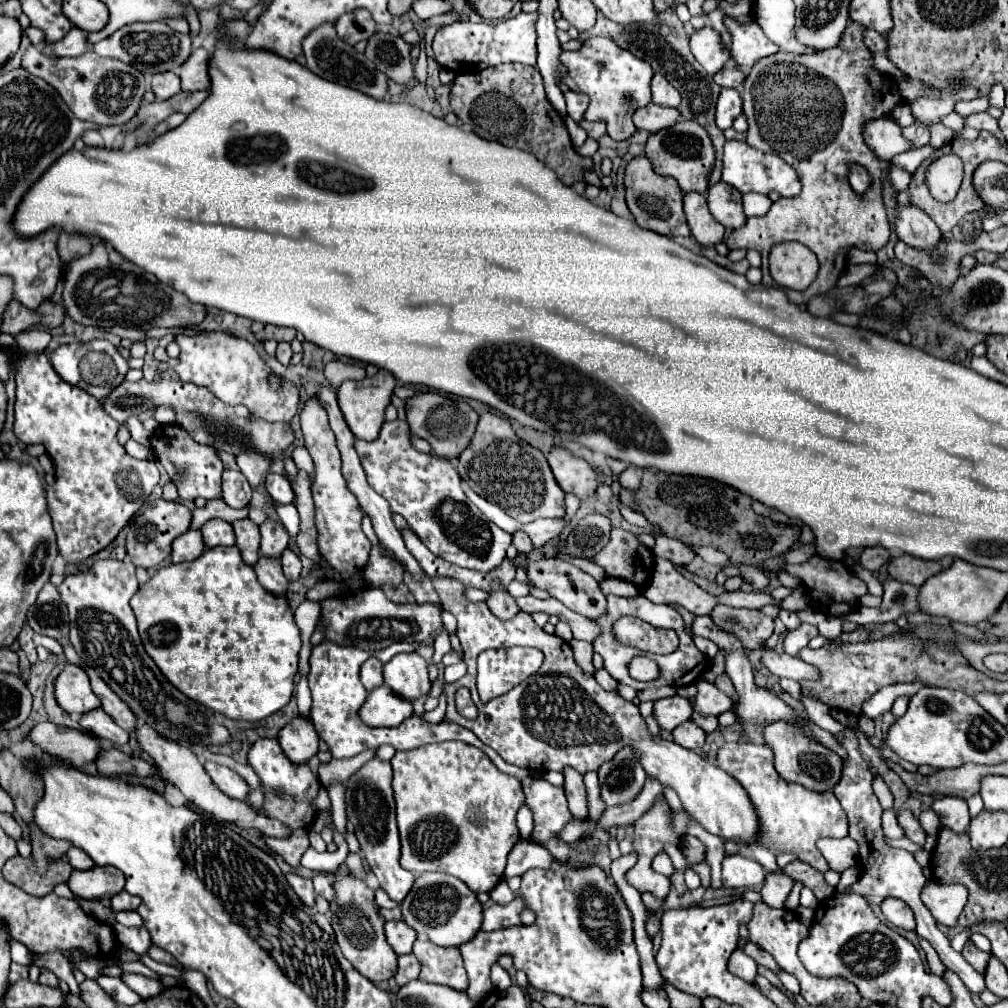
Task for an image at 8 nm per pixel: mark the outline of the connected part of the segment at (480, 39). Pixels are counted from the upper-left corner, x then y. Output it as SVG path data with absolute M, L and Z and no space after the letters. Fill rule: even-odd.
M522 12L516 18L504 20L500 24L474 24L474 22L454 22L450 26L444 26L436 32L432 50L434 60L448 70L464 72L468 66L496 66L504 62L520 62L526 66L536 66L537 45L536 45L536 12Z

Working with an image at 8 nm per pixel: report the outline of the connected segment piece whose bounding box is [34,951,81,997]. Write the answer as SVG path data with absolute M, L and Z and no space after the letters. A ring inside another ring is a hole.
M48 952L44 954L35 954L34 964L40 969L48 968L57 978L66 982L70 993L76 996L80 996L79 984L75 980L73 971L71 969L71 962L69 959L60 954L60 952Z

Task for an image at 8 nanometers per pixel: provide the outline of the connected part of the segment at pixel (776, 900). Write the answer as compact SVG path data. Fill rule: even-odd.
M766 874L766 882L760 890L762 900L772 906L772 908L784 908L784 902L792 890L794 880L788 878L786 874Z

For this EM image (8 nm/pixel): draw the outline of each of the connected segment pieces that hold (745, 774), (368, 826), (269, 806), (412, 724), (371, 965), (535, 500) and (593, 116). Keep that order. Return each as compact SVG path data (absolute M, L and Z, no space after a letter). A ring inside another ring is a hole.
M726 742L718 750L718 766L732 774L744 790L750 794L756 812L760 814L760 826L764 828L764 848L774 852L796 852L802 862L808 862L820 872L828 872L830 866L822 852L816 848L820 838L842 838L848 834L848 820L840 802L832 792L812 792L800 784L786 782L774 768L774 752L744 742Z
M372 758L348 778L346 816L352 824L356 824L356 838L372 872L380 880L380 886L388 892L388 896L394 902L402 902L414 884L414 874L398 864L400 838L398 838L396 804L392 792L392 764L388 760Z
M262 738L252 744L248 752L248 764L260 778L260 784L264 790L264 808L262 808L264 814L268 818L280 820L284 826L290 828L290 832L298 828L308 830L316 820L316 808L312 800L316 800L316 794L322 788L318 776L310 770L310 766L290 762L282 752L278 740L270 740L270 738Z
M426 638L424 642L396 642L392 646L382 648L378 652L366 652L362 648L352 648L352 646L338 646L336 642L324 640L318 646L312 648L312 656L310 656L310 674L308 674L308 684L310 684L310 692L312 692L312 710L310 710L310 718L316 726L316 732L320 734L320 738L328 744L332 758L336 760L344 760L344 758L352 758L356 754L360 754L362 750L368 748L378 748L382 744L392 744L396 750L412 750L416 746L424 746L424 744L432 744L432 742L442 742L442 740L464 740L476 748L480 748L484 754L490 756L490 760L496 764L496 768L504 774L510 774L518 780L524 780L528 776L526 768L514 766L504 762L492 748L484 746L468 728L458 726L454 722L440 722L440 724L428 724L424 722L420 716L410 716L408 720L404 720L400 726L396 728L370 728L366 724L360 722L358 718L358 708L364 702L364 696L368 694L364 690L364 686L360 684L358 672L362 662L366 662L370 656L380 658L382 663L387 663L392 656L400 654L400 652L416 652L422 646L430 646L434 642L434 638Z
M348 874L336 876L334 888L336 888L336 900L330 902L332 928L336 932L336 940L344 952L344 956L368 980L372 980L372 982L390 980L396 974L396 954L384 938L386 920L378 912L378 906L374 902L374 890L370 890L364 884L364 880L358 880Z
M486 412L478 420L476 434L470 446L458 458L458 472L462 480L482 498L492 504L498 504L516 518L518 522L526 524L536 518L562 518L564 516L564 492L556 484L546 456L532 448L528 442L520 440L510 422Z
M586 38L584 46L574 52L562 52L562 64L566 66L566 78L564 82L570 86L572 92L586 94L590 98L588 110L584 114L584 120L588 122L606 122L608 136L612 140L628 140L636 126L632 122L632 114L648 106L650 102L650 80L654 76L648 62L636 58L632 52L620 48L608 38Z

